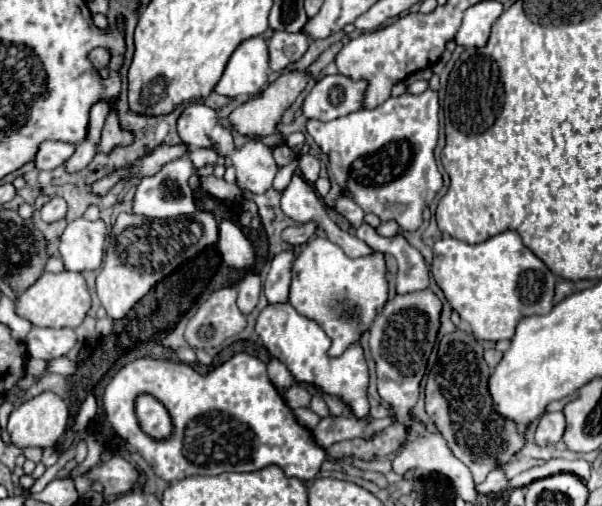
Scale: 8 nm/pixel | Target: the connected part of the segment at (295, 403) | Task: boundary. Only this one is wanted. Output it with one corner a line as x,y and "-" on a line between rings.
294,386
286,392
286,402
288,402
290,408
300,408
300,406
308,408
310,406
310,394
304,388

